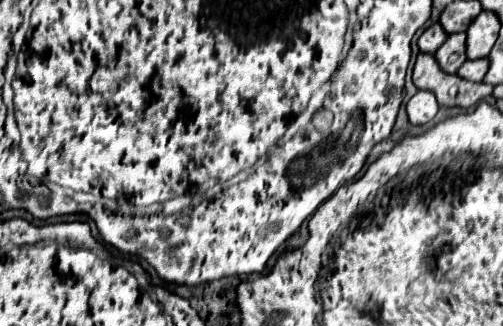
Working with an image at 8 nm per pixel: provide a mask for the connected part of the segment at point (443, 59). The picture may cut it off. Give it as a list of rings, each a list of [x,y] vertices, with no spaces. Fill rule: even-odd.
[[[452,33],[436,51],[436,61],[446,73],[456,73],[466,61],[466,33]]]

